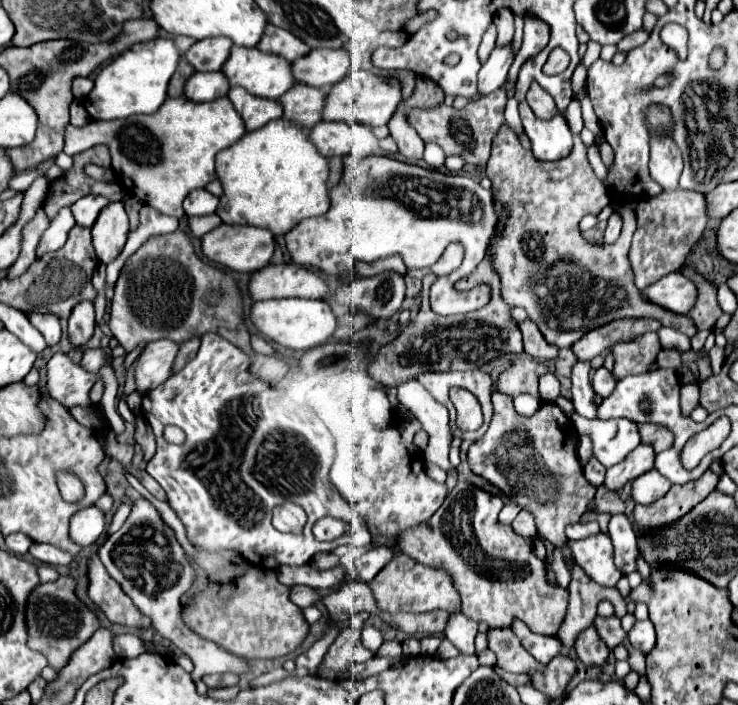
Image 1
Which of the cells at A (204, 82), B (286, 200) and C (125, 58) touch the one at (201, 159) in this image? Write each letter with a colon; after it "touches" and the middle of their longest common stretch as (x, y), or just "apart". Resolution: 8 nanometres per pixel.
A: touches (202, 101)
B: touches (224, 149)
C: touches (131, 115)

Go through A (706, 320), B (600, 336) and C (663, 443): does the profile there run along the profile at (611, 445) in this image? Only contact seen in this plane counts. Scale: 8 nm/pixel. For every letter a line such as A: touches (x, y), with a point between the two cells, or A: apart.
A: apart
B: apart
C: touches (639, 433)

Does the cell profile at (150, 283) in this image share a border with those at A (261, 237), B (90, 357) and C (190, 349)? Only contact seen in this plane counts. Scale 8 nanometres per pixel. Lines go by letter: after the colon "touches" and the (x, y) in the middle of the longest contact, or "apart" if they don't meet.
A: touches (216, 265)
B: apart
C: touches (190, 337)

